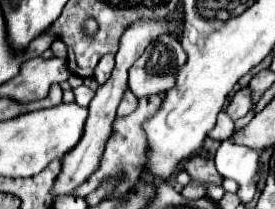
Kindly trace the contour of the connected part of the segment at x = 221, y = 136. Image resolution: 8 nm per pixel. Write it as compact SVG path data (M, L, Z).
M221 113L215 129L211 129L211 137L217 139L217 141L225 141L225 139L229 139L229 135L233 133L233 129L235 129L235 127L233 127L233 121L227 117L227 113Z

